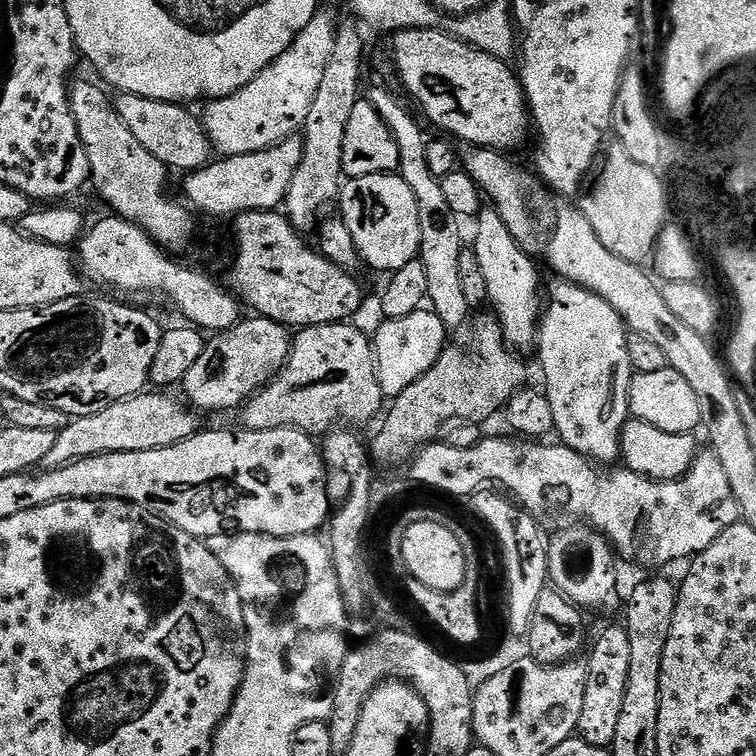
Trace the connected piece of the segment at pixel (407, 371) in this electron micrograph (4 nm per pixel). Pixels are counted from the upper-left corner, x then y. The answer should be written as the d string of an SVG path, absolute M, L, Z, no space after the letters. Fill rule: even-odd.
M421 310L414 314L406 314L406 318L384 320L381 328L374 332L374 351L376 353L376 377L382 386L385 397L394 398L406 390L406 386L414 386L422 374L438 362L449 343L450 332L445 328L442 319L433 310Z

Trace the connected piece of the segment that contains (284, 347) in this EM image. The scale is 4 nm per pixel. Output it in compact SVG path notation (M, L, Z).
M253 315L251 319L241 319L240 323L225 332L215 333L205 343L198 362L194 362L190 374L182 381L183 399L193 409L201 413L239 409L283 371L292 351L289 329L265 316Z

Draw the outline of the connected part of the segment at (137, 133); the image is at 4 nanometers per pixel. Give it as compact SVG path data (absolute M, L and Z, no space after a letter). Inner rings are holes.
M129 92L117 95L114 103L126 130L158 158L169 170L180 171L180 174L196 172L204 168L213 159L214 149L206 134L201 117L196 116L182 104L172 104L169 100L151 100L145 96L135 96Z

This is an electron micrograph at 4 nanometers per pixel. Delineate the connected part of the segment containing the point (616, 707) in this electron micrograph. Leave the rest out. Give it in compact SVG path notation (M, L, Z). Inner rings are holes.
M627 627L606 629L590 652L591 648L586 656L586 698L582 702L578 736L594 746L611 749L618 718L622 715L622 701L626 699L626 678L630 678L630 634Z

